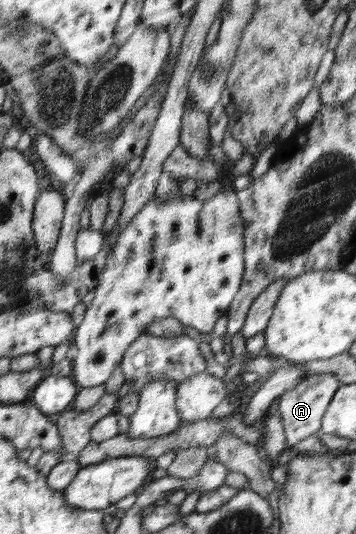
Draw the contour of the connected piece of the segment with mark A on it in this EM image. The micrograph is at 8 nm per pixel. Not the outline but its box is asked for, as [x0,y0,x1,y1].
[274,373,340,447]

